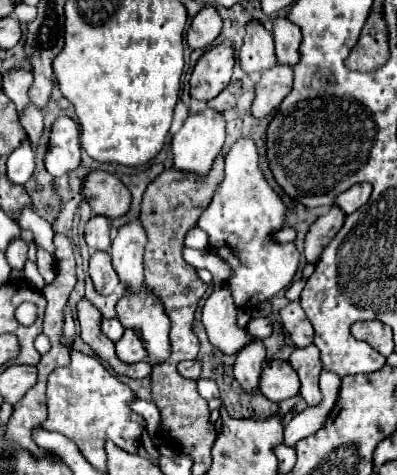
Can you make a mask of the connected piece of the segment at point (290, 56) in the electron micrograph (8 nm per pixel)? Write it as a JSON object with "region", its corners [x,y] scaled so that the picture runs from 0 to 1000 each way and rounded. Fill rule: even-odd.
{"region":[[[700,34],[685,51],[685,76],[690,76],[690,93],[695,93],[700,131],[746,139],[751,97],[756,97],[756,80],[761,80],[756,59],[746,51],[736,51],[725,38]]]}

